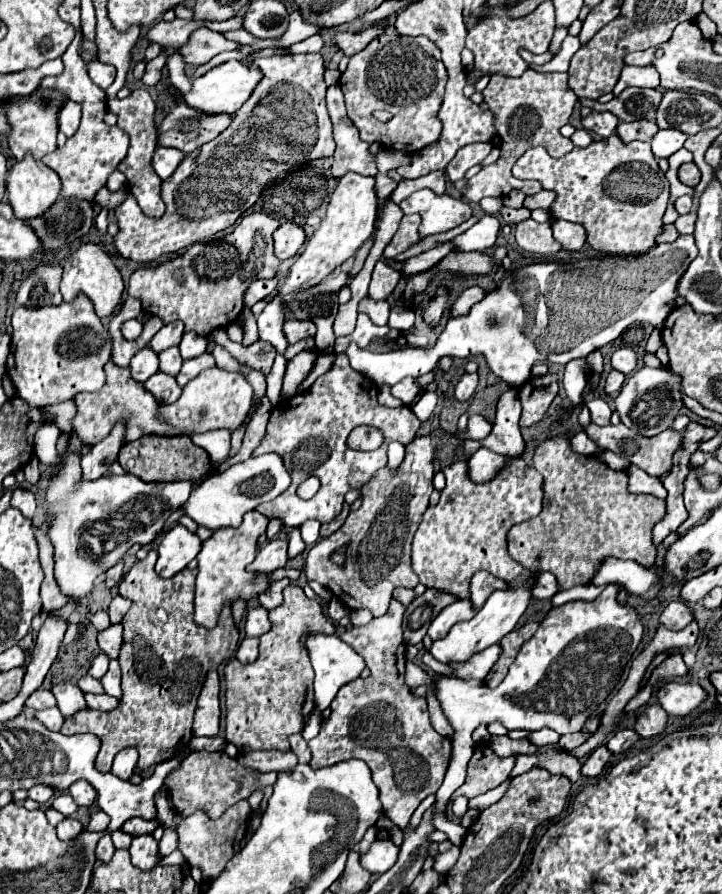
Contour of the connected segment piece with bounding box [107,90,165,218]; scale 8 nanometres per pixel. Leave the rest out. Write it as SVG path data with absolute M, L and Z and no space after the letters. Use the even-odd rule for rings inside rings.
M133 90L133 94L125 100L107 100L107 110L117 114L117 126L131 138L129 144L129 154L127 158L119 164L119 170L127 176L129 192L137 198L141 210L151 216L151 218L161 218L165 214L165 202L161 198L161 178L157 178L151 160L153 160L153 150L157 150L157 126L155 126L155 100L149 96L147 90Z

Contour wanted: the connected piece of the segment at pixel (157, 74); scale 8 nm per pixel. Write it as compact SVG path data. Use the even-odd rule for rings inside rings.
M161 52L157 58L149 60L149 62L147 62L147 72L145 72L145 76L143 76L141 80L143 80L147 86L155 86L155 84L159 82L159 78L161 78L161 70L163 70L165 62L167 62L167 54L165 54L165 52Z

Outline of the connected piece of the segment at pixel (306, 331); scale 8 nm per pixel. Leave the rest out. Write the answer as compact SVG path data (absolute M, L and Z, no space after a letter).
M287 320L285 322L285 338L289 344L295 344L299 340L305 340L309 336L315 336L317 326L313 326L313 322L301 322L301 320Z

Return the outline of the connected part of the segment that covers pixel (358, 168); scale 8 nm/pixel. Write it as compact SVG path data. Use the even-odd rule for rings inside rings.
M329 86L327 88L327 110L331 114L331 120L335 122L335 154L333 154L333 166L331 172L335 178L341 178L347 172L359 172L359 174L371 174L376 176L375 156L369 152L369 144L363 142L357 134L357 128L349 120L343 104L341 86Z

